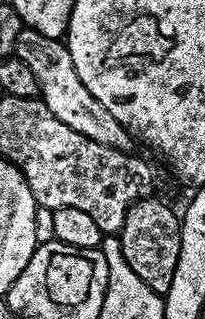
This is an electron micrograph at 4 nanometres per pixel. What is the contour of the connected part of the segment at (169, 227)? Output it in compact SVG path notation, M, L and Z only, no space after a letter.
M142 198L137 200L125 211L125 221L121 227L119 239L123 250L123 258L127 258L127 266L131 266L131 270L135 270L135 274L139 274L139 278L143 278L143 282L147 282L147 286L151 286L151 290L155 290L163 298L171 290L175 266L179 262L181 220L178 213L176 216L163 201L153 199Z

